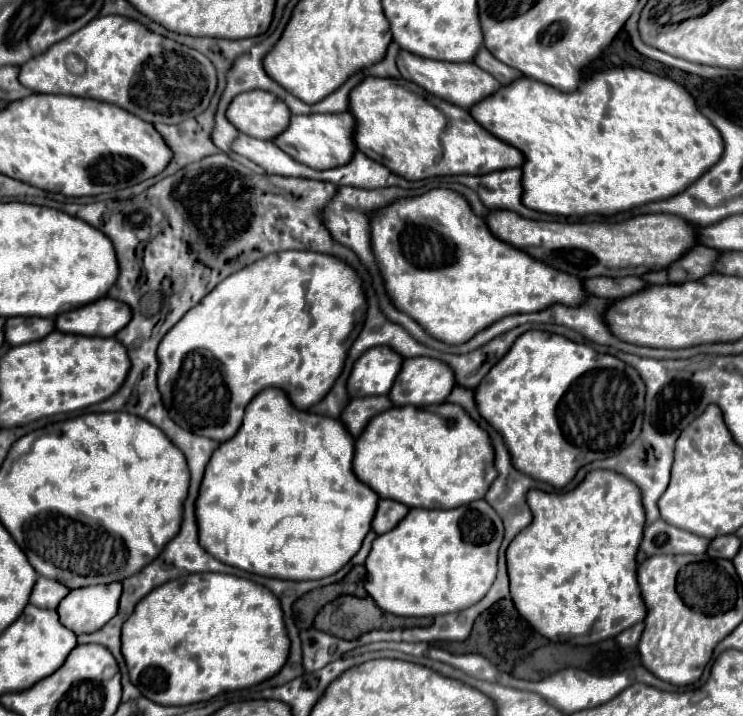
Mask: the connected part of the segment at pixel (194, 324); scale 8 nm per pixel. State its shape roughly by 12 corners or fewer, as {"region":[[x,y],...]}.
{"region":[[279,252],[163,336],[157,386],[225,442],[265,388],[329,392],[363,324],[345,262]]}

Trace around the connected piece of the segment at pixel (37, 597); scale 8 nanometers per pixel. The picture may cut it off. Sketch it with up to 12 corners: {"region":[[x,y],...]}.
{"region":[[37,578],[29,602],[39,608],[57,608],[67,586]]}

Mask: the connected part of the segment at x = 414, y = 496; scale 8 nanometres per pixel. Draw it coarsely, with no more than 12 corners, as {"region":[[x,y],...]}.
{"region":[[455,404],[389,408],[355,476],[409,508],[457,508],[495,480]]}

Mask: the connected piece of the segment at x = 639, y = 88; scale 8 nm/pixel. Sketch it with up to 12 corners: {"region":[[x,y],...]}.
{"region":[[521,76],[469,108],[523,204],[615,214],[683,192],[723,138],[683,86]]}

